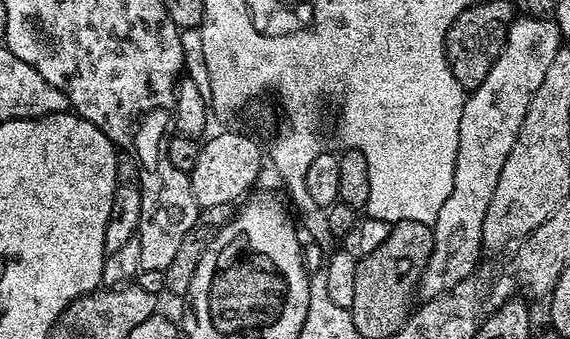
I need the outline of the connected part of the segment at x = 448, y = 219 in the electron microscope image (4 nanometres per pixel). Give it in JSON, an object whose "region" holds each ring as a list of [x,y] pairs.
{"region":[[[525,18],[514,29],[509,29],[508,39],[502,49],[502,56],[490,67],[484,82],[476,86],[464,102],[464,110],[460,114],[460,142],[456,150],[456,170],[454,171],[454,189],[448,194],[448,202],[440,206],[440,214],[432,225],[434,245],[432,254],[418,279],[417,295],[422,300],[436,298],[441,292],[447,292],[464,282],[475,273],[474,263],[478,260],[478,252],[483,251],[482,231],[484,230],[484,214],[488,214],[488,202],[492,202],[492,190],[496,190],[496,182],[500,182],[500,170],[504,170],[504,158],[508,158],[508,150],[516,142],[516,134],[524,122],[524,114],[528,114],[530,99],[536,94],[540,82],[544,82],[544,74],[548,74],[548,66],[552,55],[550,36],[546,33],[545,23]]]}

